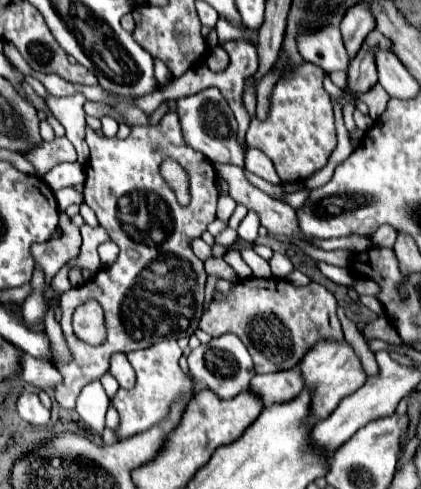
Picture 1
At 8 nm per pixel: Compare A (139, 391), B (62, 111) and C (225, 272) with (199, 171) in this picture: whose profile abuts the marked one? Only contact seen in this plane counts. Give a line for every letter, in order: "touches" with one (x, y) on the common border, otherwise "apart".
A: touches (152, 344)
B: touches (87, 145)
C: touches (204, 268)

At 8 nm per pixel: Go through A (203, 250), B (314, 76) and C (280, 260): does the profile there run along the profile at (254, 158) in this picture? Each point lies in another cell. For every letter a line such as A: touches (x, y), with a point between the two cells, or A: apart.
A: apart
B: touches (269, 158)
C: apart

